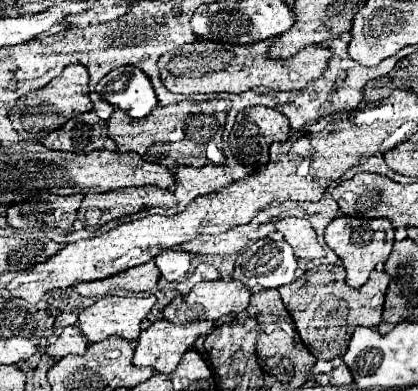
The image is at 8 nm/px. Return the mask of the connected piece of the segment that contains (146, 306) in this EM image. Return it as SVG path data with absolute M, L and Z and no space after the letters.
M115 295L113 297L103 297L97 303L93 303L91 307L81 311L77 325L79 325L87 343L99 343L99 341L103 341L111 335L123 337L127 341L137 341L139 331L141 331L139 325L149 315L153 305L155 305L153 295L149 295L149 297L115 297Z

